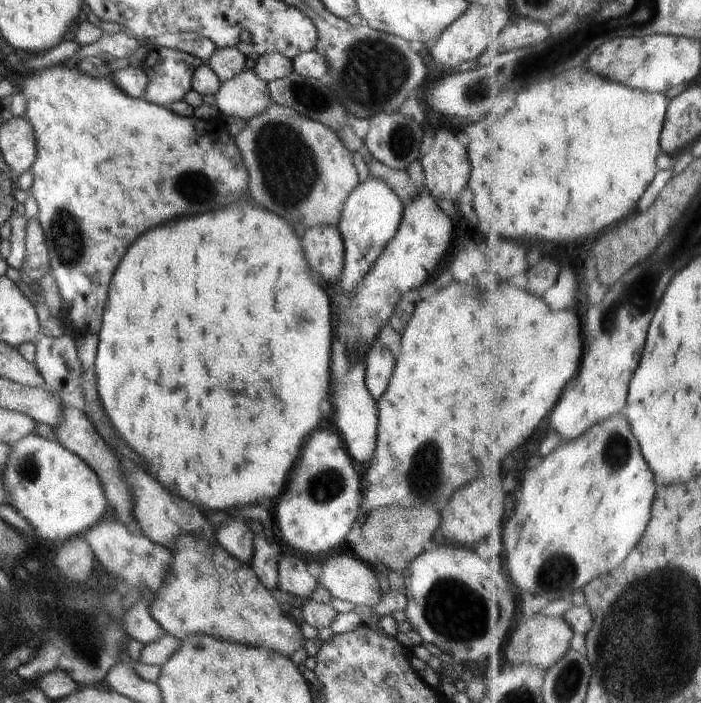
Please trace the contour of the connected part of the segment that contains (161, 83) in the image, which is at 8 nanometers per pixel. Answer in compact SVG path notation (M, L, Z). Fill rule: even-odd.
M149 46L137 60L148 77L148 87L144 100L156 106L168 106L182 100L192 90L192 74L203 64L191 54L162 46Z

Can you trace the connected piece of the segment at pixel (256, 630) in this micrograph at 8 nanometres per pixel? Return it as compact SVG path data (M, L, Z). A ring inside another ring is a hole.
M184 534L174 540L169 552L172 554L170 576L164 578L156 600L149 606L151 617L166 633L182 640L204 632L222 640L242 642L242 646L278 652L286 658L303 647L306 639L302 629L296 622L289 620L288 616L284 616L280 604L276 602L272 592L256 578L251 566L240 564L218 544L212 546L206 540L194 540L192 536ZM204 556L212 562L214 570L218 570L218 580L204 578L198 572Z

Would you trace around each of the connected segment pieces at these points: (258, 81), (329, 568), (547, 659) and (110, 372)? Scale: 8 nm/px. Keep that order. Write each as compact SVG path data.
M245 69L236 78L223 82L215 94L218 111L246 121L272 104L267 84L253 70Z
M356 554L332 556L321 565L322 575L317 581L332 597L371 609L381 601L377 575Z
M547 612L536 613L532 618L524 618L510 638L508 648L508 663L518 666L540 666L542 670L549 671L554 668L570 652L572 638L574 638L574 627L570 626L566 617L557 617Z
M242 198L238 202L232 202L230 210L228 208L220 208L220 210L214 210L214 212L202 212L202 214L194 214L194 216L188 216L188 218L178 218L178 220L172 220L172 222L166 222L166 224L162 224L158 228L148 230L146 234L142 234L140 238L136 238L132 242L132 246L124 254L124 258L122 258L122 262L120 262L120 266L118 266L118 270L116 270L112 282L110 282L108 302L106 302L106 308L104 308L104 316L102 316L100 332L98 333L98 346L94 364L98 400L100 400L101 405L106 411L107 417L112 420L111 425L114 430L120 432L120 436L134 448L134 452L140 454L148 462L150 474L154 474L154 478L158 478L164 486L168 486L170 492L176 492L176 494L180 494L182 498L186 498L186 500L190 500L194 504L200 502L200 504L204 504L202 508L208 508L208 510L228 510L228 508L234 508L234 506L244 506L244 504L260 500L262 496L264 498L276 498L282 492L282 488L284 488L288 470L292 468L294 460L300 454L302 436L306 440L306 436L320 426L320 418L322 418L320 416L320 402L322 402L322 398L328 396L330 382L332 381L332 371L330 370L332 338L334 338L334 332L332 332L332 306L330 306L328 294L312 278L312 270L310 270L308 260L304 256L304 248L302 248L302 242L300 242L298 234L294 232L294 228L284 218L276 216L274 212L268 212L262 206L256 206L250 198Z

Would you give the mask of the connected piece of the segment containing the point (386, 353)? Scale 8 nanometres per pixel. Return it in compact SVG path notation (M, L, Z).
M376 340L368 348L364 364L366 388L368 388L370 396L378 402L382 398L382 394L385 394L390 376L394 372L395 355Z

